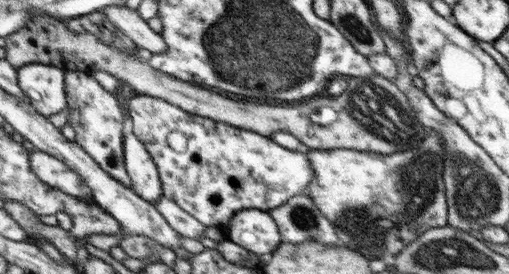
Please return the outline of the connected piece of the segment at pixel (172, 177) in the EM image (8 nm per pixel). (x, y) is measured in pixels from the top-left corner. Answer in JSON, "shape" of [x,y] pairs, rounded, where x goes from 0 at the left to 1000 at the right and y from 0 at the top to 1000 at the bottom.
{"shape":[[[269,347],[255,365],[253,423],[261,442],[263,493],[285,529],[306,599],[320,719],[340,730],[356,766],[383,792],[403,825],[422,825],[444,843],[458,792],[481,763],[532,770],[566,737],[576,715],[601,708],[615,664],[615,606],[593,551],[572,551],[530,500],[503,482],[422,449],[340,387],[326,365]]]}

